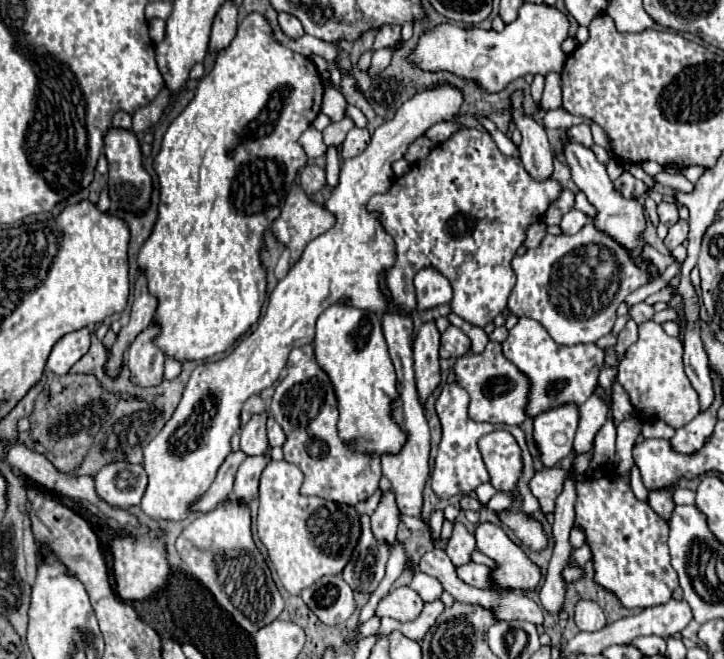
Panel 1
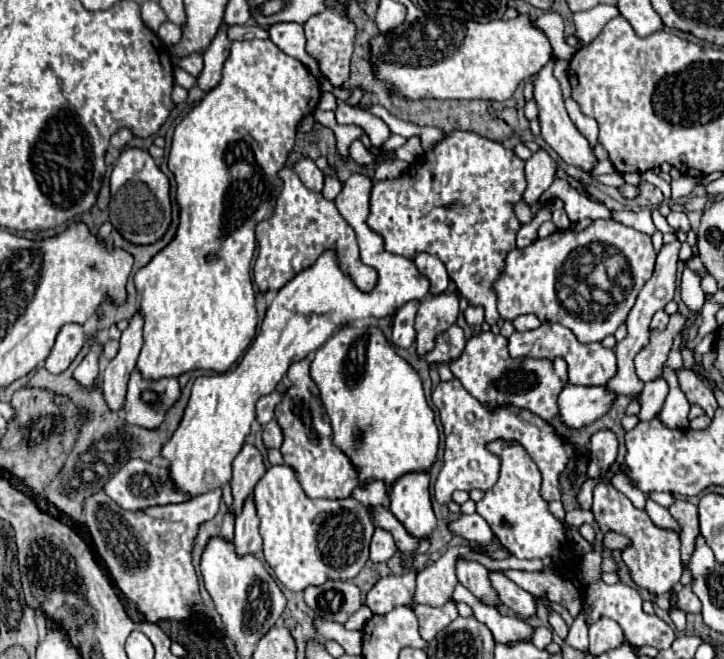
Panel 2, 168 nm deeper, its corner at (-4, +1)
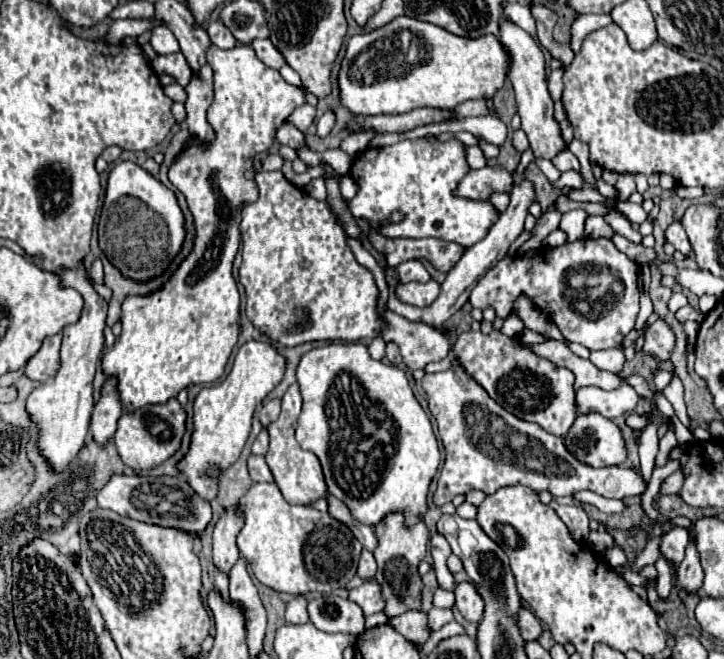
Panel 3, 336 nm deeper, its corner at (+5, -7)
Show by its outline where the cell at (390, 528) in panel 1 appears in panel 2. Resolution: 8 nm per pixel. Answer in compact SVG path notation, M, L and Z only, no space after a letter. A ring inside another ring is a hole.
M375 529L375 535L371 539L371 561L389 561L395 555L395 551L397 547L393 543L393 537L389 533L383 533L383 529Z

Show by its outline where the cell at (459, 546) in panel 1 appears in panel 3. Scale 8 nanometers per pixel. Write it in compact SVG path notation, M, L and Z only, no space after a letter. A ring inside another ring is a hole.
M458 583L456 587L456 609L468 621L482 621L482 597L478 597L478 589L472 583Z

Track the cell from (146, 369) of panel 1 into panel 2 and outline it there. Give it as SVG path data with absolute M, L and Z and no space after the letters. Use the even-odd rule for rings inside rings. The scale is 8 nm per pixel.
M135 369L127 389L125 401L125 421L149 431L159 429L165 421L167 411L177 403L181 387L177 379L169 377L167 381L143 381Z

